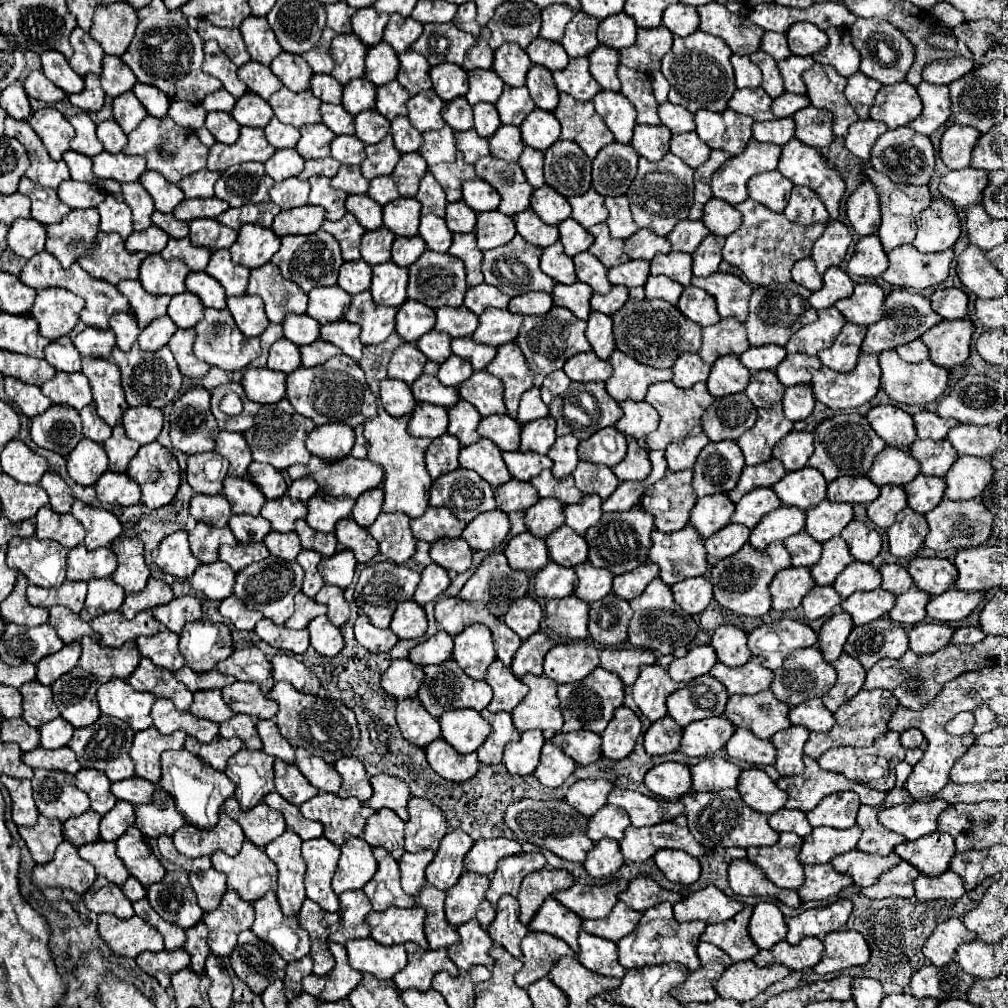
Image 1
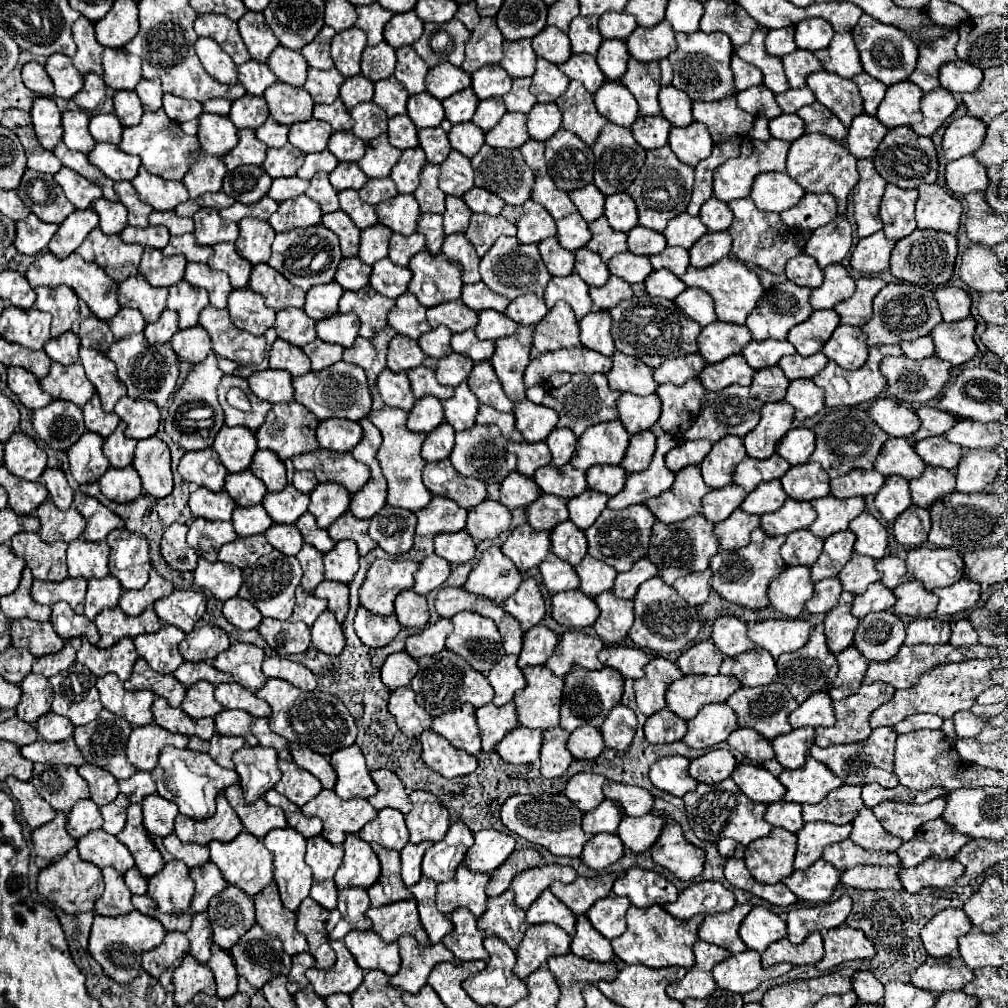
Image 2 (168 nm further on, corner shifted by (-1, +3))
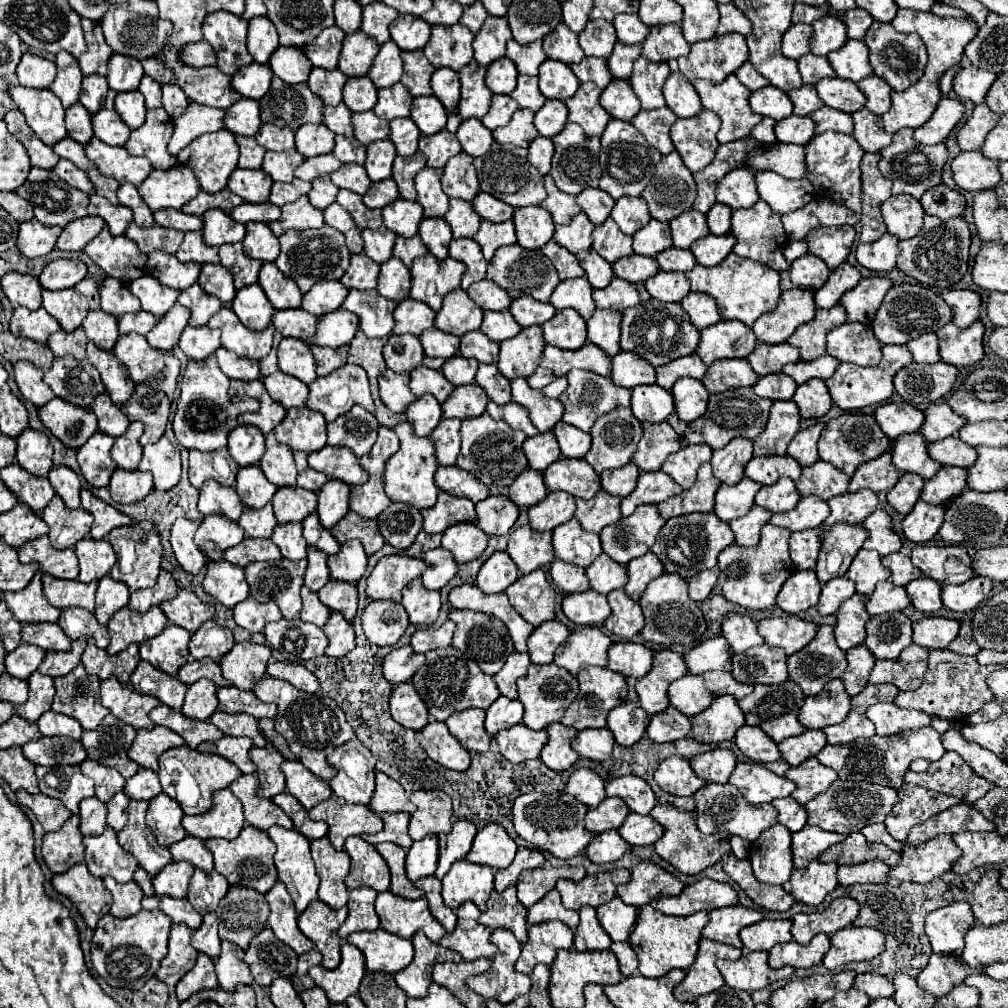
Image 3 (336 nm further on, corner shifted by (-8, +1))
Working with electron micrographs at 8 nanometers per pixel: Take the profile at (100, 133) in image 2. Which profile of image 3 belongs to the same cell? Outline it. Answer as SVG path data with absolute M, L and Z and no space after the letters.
M100 110L92 116L94 136L110 146L124 146L130 134L130 128L118 118L116 110Z

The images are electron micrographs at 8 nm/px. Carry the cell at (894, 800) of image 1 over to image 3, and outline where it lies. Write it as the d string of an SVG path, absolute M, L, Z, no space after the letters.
M946 752L940 760L932 762L930 768L922 774L906 772L904 780L910 782L910 784L928 788L932 792L956 796L956 798L960 798L962 802L968 802L968 804L976 802L976 800L972 800L972 796L976 796L976 794L982 796L994 787L985 779L978 778L966 766L966 762L954 752Z

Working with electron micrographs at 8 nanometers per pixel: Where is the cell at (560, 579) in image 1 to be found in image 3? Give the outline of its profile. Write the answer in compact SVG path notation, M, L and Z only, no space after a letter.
M554 560L550 566L550 578L556 584L558 590L570 594L570 592L586 592L588 586L588 578L584 574L584 568L574 566L574 564L566 564L562 560Z

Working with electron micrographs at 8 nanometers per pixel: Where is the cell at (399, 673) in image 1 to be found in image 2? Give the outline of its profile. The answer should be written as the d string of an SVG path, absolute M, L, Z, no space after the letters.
M395 652L385 658L381 666L381 680L389 690L395 690L399 686L409 686L417 670L419 666L415 658L411 658L407 652Z

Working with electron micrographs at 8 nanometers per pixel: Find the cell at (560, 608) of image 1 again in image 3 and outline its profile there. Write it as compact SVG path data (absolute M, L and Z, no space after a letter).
M586 590L576 594L566 594L562 610L570 622L580 626L592 626L592 624L602 624L608 618L610 604L604 594Z

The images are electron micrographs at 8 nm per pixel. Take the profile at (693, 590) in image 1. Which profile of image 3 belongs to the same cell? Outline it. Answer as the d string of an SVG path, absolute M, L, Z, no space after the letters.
M710 568L710 570L702 570L700 574L696 574L694 578L688 580L688 594L694 602L704 602L718 578L718 568Z

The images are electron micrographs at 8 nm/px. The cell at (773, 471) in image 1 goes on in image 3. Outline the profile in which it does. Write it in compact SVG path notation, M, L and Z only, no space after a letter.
M784 454L784 456L768 456L768 458L752 458L744 470L746 478L752 478L760 484L774 484L778 482L782 476L788 476L790 480L798 480L800 478L800 464Z

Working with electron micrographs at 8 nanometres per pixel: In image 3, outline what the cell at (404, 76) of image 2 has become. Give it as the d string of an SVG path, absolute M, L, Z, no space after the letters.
M422 50L414 52L402 52L404 60L404 74L402 74L402 84L410 90L412 96L430 96L430 78L434 74L434 66L428 62Z

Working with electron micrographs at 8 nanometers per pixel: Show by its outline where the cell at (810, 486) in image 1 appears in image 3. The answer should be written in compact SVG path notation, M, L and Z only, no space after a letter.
M818 460L812 466L802 468L802 476L796 480L796 490L800 496L818 496L828 500L832 496L844 494L848 488L848 476L834 466Z

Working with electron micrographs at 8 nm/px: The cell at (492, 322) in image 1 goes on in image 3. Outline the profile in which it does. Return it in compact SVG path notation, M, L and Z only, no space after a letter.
M502 310L502 312L484 312L484 322L480 330L488 334L490 340L502 342L514 338L522 330L522 326L514 320L514 316L508 310Z

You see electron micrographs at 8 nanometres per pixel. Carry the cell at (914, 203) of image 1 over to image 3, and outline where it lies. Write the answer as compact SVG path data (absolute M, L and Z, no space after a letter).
M908 194L890 196L886 204L882 204L882 218L890 234L898 238L910 238L920 232L924 210L920 200L910 198Z

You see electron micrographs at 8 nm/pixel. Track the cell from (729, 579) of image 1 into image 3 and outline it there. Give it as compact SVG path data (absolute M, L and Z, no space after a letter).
M766 524L762 528L762 538L756 546L744 548L732 544L726 550L722 550L718 556L718 568L720 568L718 584L722 588L724 598L752 610L772 608L776 604L776 596L782 582L794 572L794 564L788 556L788 538L790 530Z

